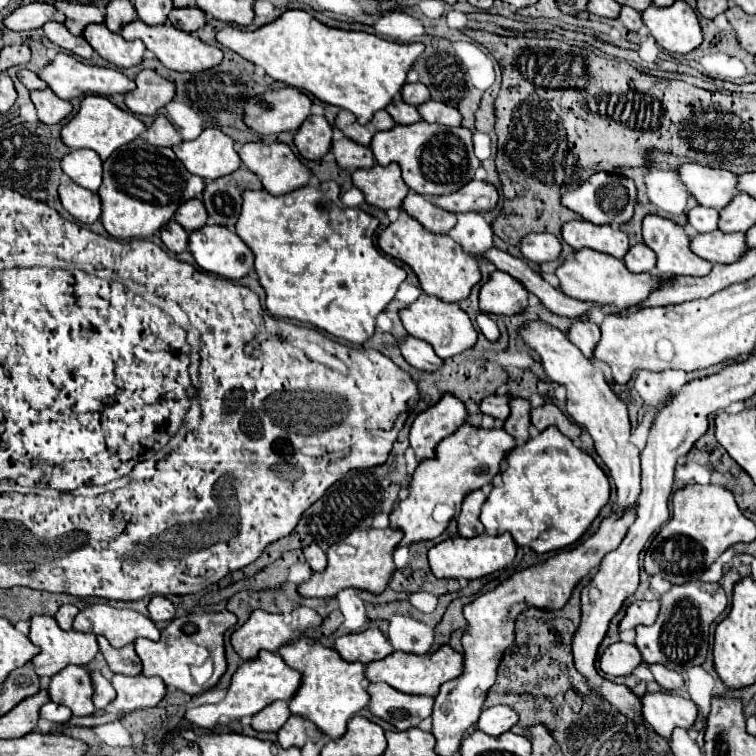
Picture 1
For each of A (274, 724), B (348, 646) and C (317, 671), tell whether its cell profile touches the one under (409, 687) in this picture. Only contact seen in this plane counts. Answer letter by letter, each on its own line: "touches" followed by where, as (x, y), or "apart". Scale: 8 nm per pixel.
A: apart
B: touches (380, 659)
C: touches (365, 676)

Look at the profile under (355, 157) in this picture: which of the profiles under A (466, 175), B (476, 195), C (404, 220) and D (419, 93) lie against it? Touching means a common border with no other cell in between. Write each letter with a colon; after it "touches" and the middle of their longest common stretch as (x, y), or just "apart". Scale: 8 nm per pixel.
A: touches (373, 154)
B: apart
C: apart
D: apart

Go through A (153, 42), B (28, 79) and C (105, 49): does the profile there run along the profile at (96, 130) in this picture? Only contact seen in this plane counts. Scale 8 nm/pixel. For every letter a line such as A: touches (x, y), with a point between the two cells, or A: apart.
A: apart
B: apart
C: apart

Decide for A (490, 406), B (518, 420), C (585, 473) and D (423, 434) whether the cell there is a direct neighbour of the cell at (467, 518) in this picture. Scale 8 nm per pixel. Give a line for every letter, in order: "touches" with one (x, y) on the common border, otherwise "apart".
A: apart
B: apart
C: touches (479, 516)
D: apart

